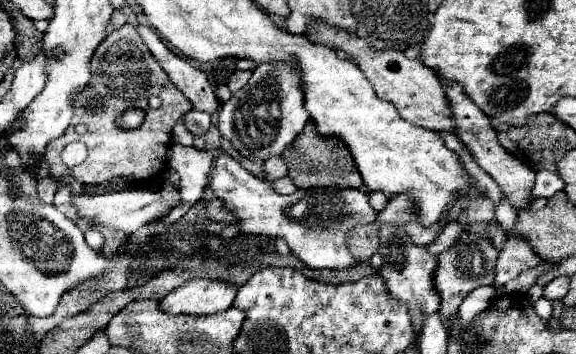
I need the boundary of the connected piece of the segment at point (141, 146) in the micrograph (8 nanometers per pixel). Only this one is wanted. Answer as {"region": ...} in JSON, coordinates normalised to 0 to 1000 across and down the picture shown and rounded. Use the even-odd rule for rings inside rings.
{"region":[[[215,71],[212,82],[191,93],[160,161],[160,229],[139,274],[132,274],[132,319],[118,376],[97,393],[83,415],[83,466],[94,477],[94,506],[108,494],[125,494],[139,523],[177,523],[198,500],[215,506],[260,506],[288,472],[288,432],[299,404],[302,353],[333,308],[330,285],[295,234],[285,195],[274,184],[267,155],[257,144],[233,71]],[[274,274],[281,285],[278,308],[260,308],[257,280]],[[219,308],[253,314],[253,342],[240,364],[208,364],[201,336]],[[146,347],[153,376],[139,387],[128,359]],[[144,395],[153,404],[153,444],[142,466],[118,477],[104,455],[104,432],[122,398]]]}

